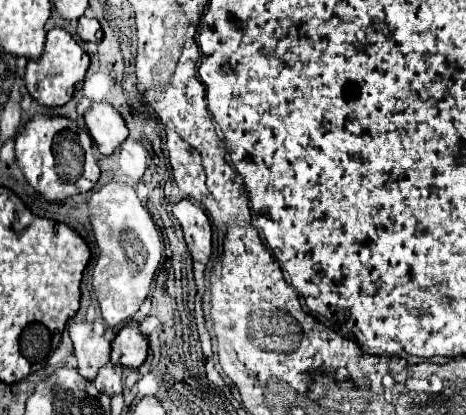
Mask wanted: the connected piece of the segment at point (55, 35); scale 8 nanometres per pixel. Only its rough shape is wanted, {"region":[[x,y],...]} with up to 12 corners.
{"region":[[62,28],[28,60],[26,88],[44,106],[82,88],[90,58]]}

